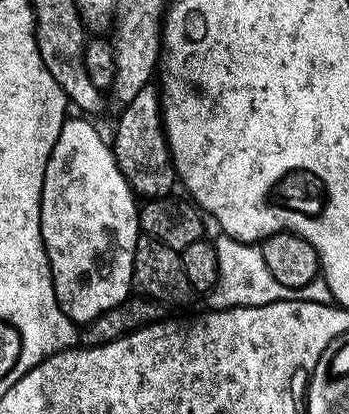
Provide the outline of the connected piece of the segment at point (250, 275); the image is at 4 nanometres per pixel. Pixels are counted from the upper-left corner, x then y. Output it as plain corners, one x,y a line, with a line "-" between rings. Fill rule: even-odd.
220,234
214,240
217,249
217,285
206,296
207,307
224,311
230,307
260,307
276,303
282,299
300,299
314,303
331,303
331,290
322,277
309,281
304,287
286,287
269,273
265,265
262,246
254,243
242,243
230,239
228,235

